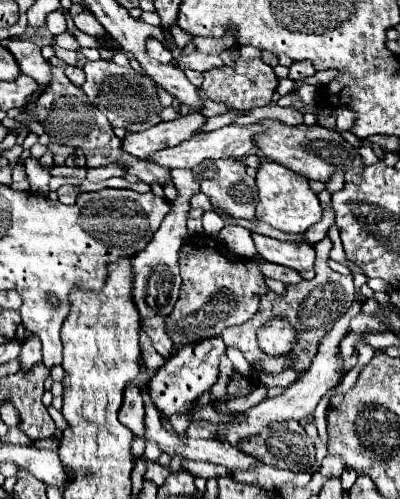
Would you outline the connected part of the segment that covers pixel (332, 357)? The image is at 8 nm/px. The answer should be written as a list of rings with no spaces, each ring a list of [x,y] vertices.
[[[355,301],[355,303],[351,305],[351,309],[349,309],[349,311],[333,325],[333,329],[321,339],[319,351],[317,351],[317,355],[313,357],[311,367],[307,369],[307,373],[305,373],[301,379],[297,379],[293,385],[289,385],[283,395],[273,397],[273,399],[265,399],[265,401],[261,401],[259,405],[247,409],[247,411],[245,411],[247,419],[245,419],[243,423],[235,423],[235,427],[231,427],[231,431],[223,431],[223,435],[215,435],[215,439],[221,441],[221,443],[229,443],[231,447],[235,447],[235,449],[241,451],[241,439],[251,439],[251,437],[259,435],[259,431],[263,431],[263,427],[269,427],[269,423],[273,423],[273,421],[289,421],[289,419],[301,421],[303,417],[311,415],[311,413],[315,411],[319,399],[321,399],[329,389],[333,389],[333,387],[337,385],[337,381],[343,377],[341,359],[339,359],[339,343],[341,343],[343,335],[345,335],[347,329],[349,329],[349,321],[351,321],[355,315],[359,315],[359,313],[361,313],[361,311],[357,309],[357,301]]]

